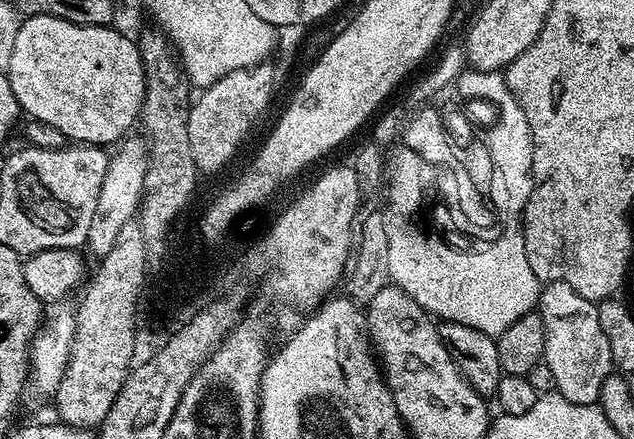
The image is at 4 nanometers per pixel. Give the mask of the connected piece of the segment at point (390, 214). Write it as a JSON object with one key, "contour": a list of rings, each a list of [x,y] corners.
{"contour":[[[400,145],[395,155],[390,155],[389,169],[385,174],[385,193],[387,192],[387,210],[382,211],[385,232],[389,236],[389,279],[400,286],[421,308],[431,315],[432,319],[445,322],[465,324],[469,328],[477,328],[477,332],[485,332],[498,336],[521,316],[532,313],[539,301],[541,283],[539,277],[529,268],[529,256],[525,256],[525,240],[523,224],[513,220],[502,221],[499,226],[477,226],[473,236],[467,236],[466,244],[461,244],[459,252],[445,250],[435,242],[435,230],[426,229],[411,219],[411,213],[419,206],[419,182],[411,171],[413,151]]]}

